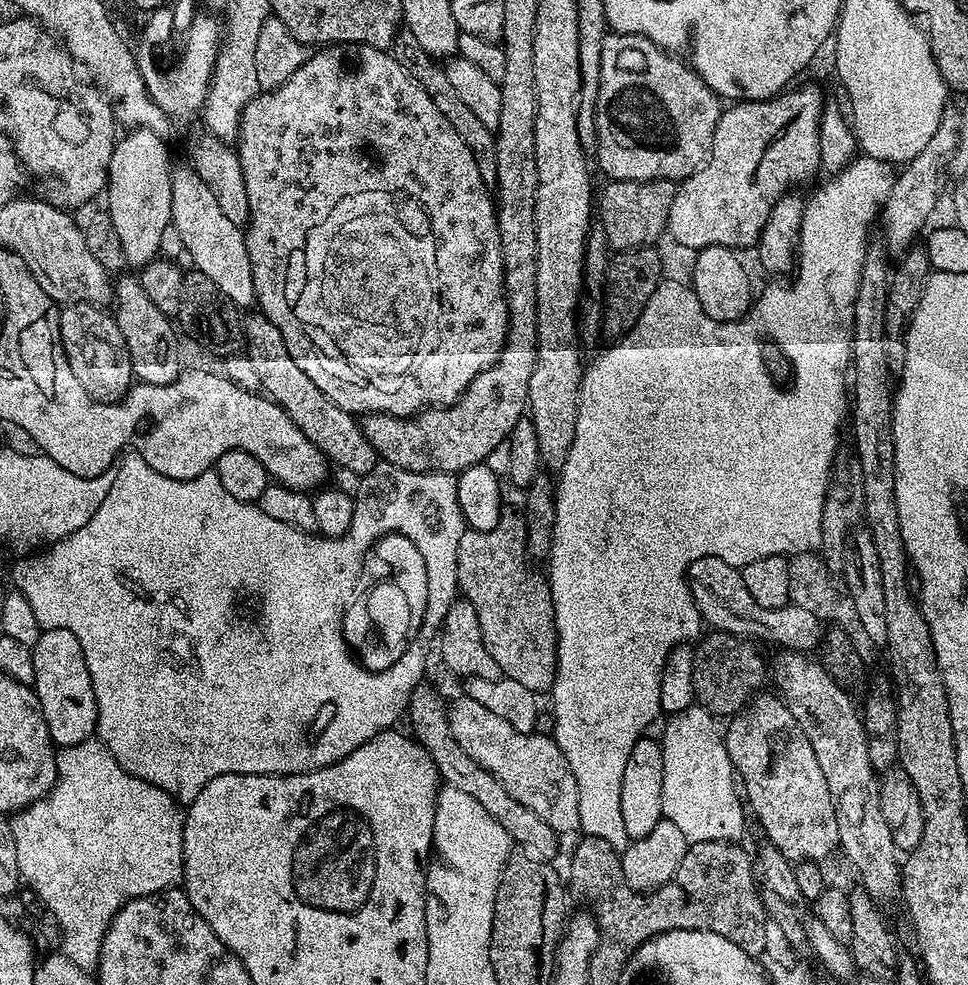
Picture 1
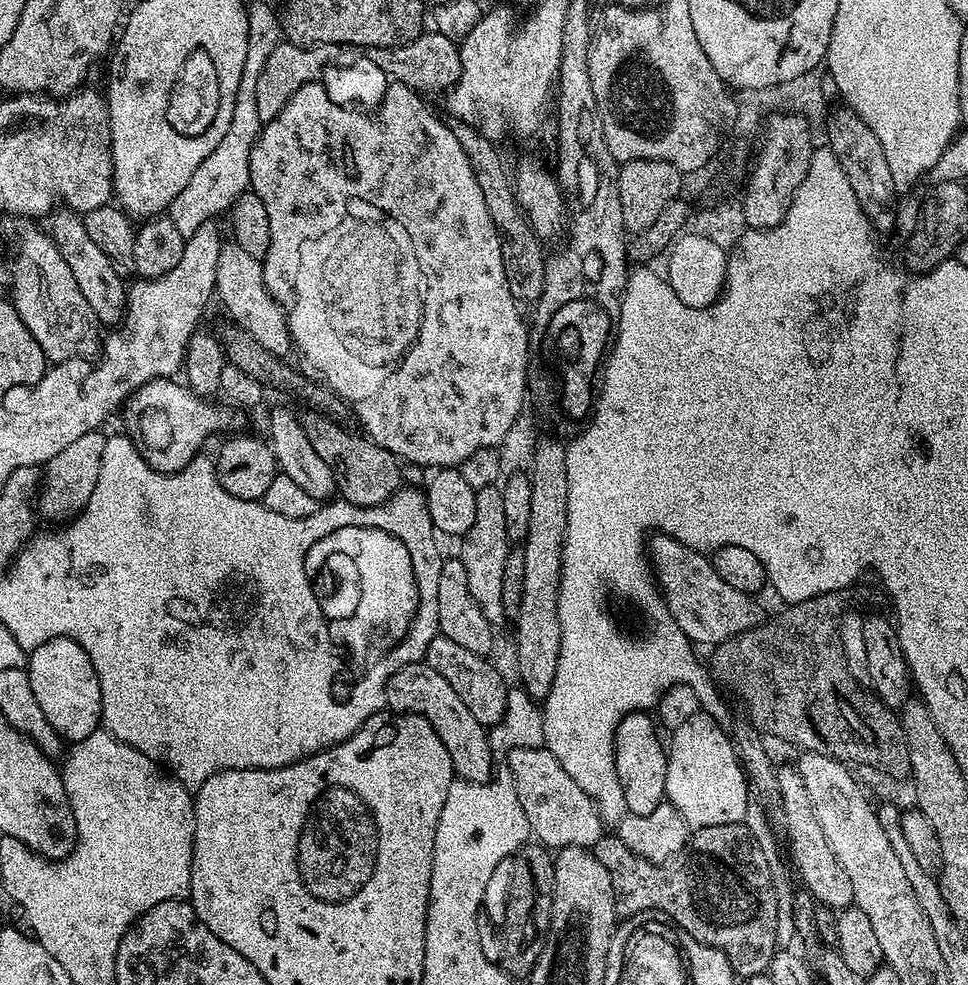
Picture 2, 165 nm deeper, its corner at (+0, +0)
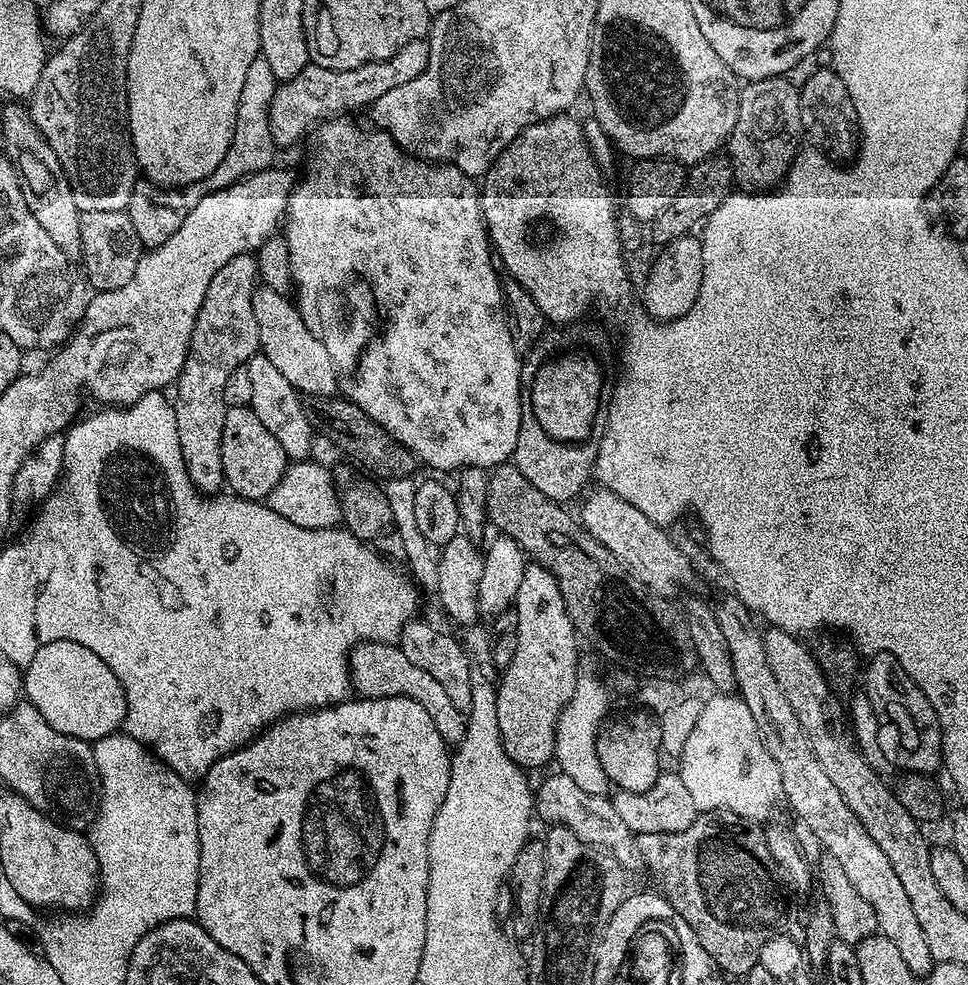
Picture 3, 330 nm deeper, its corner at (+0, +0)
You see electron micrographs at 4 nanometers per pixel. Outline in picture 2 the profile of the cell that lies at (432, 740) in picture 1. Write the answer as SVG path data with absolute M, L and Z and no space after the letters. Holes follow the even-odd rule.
M427 662L407 664L395 672L384 687L384 702L389 712L417 712L430 722L430 726L434 726L446 750L450 750L452 770L460 780L486 784L493 779L489 729L478 722L474 714L470 714L470 709L462 703L462 698L458 698L450 682L446 682L446 678L442 678L442 674L438 674L438 670L431 668Z

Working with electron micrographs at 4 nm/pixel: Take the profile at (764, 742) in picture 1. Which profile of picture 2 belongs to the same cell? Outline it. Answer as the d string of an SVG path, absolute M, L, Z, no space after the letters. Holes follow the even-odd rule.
M781 767L777 775L777 786L778 808L784 811L784 828L788 831L788 850L792 854L792 862L801 882L805 884L802 885L808 895L816 904L825 904L837 910L853 907L854 886L846 870L842 870L842 866L834 858L834 850L830 850L826 834L822 834L818 814L814 814L810 794L806 792L806 782L802 782L795 767Z

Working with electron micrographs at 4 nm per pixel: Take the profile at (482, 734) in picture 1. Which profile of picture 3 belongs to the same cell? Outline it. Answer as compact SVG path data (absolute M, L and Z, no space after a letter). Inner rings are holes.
M555 774L540 789L534 792L534 812L541 816L544 820L549 820L549 825L555 826L561 824L570 830L574 830L574 834L578 834L578 838L582 838L582 842L592 844L595 848L603 848L604 851L611 854L625 870L631 869L631 864L638 860L638 849L636 846L636 836L622 822L622 818L618 818L618 813L614 811L611 799L608 796L599 796L598 794L586 794L586 790L581 790L575 782L563 774Z

